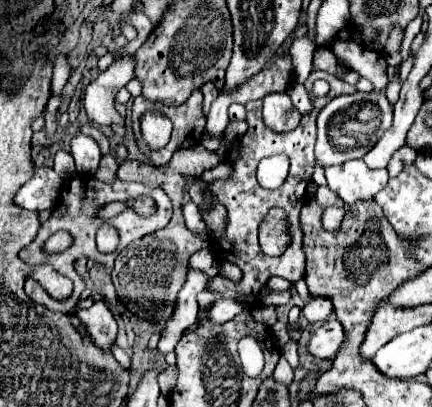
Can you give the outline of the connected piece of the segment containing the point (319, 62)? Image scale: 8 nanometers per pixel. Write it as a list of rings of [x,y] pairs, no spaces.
[[[316,49],[314,67],[316,69],[322,69],[326,73],[332,73],[332,75],[344,75],[344,73],[348,73],[346,69],[336,67],[336,57],[330,51],[326,51],[326,49]]]

